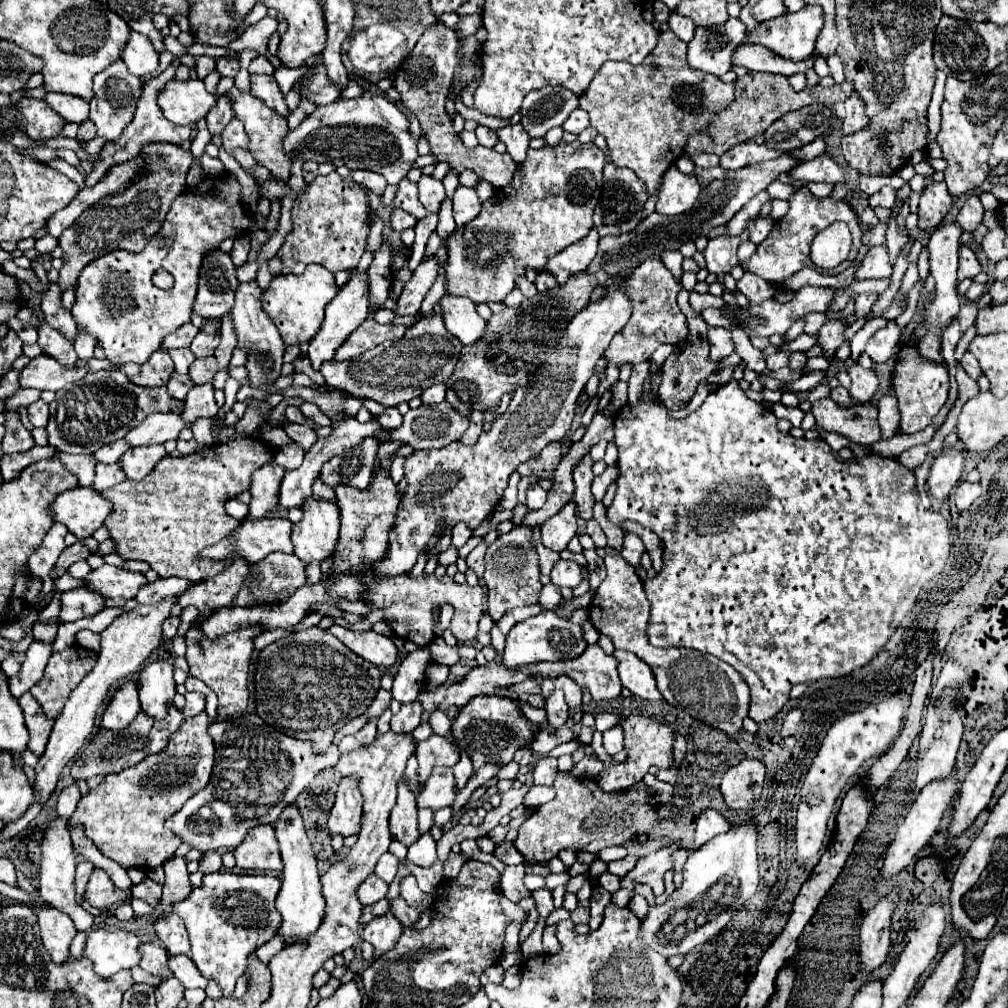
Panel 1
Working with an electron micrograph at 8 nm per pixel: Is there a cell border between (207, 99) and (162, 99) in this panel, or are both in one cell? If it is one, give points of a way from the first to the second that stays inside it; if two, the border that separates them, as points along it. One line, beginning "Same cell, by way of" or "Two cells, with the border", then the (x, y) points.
Same cell, by way of (185, 100)

